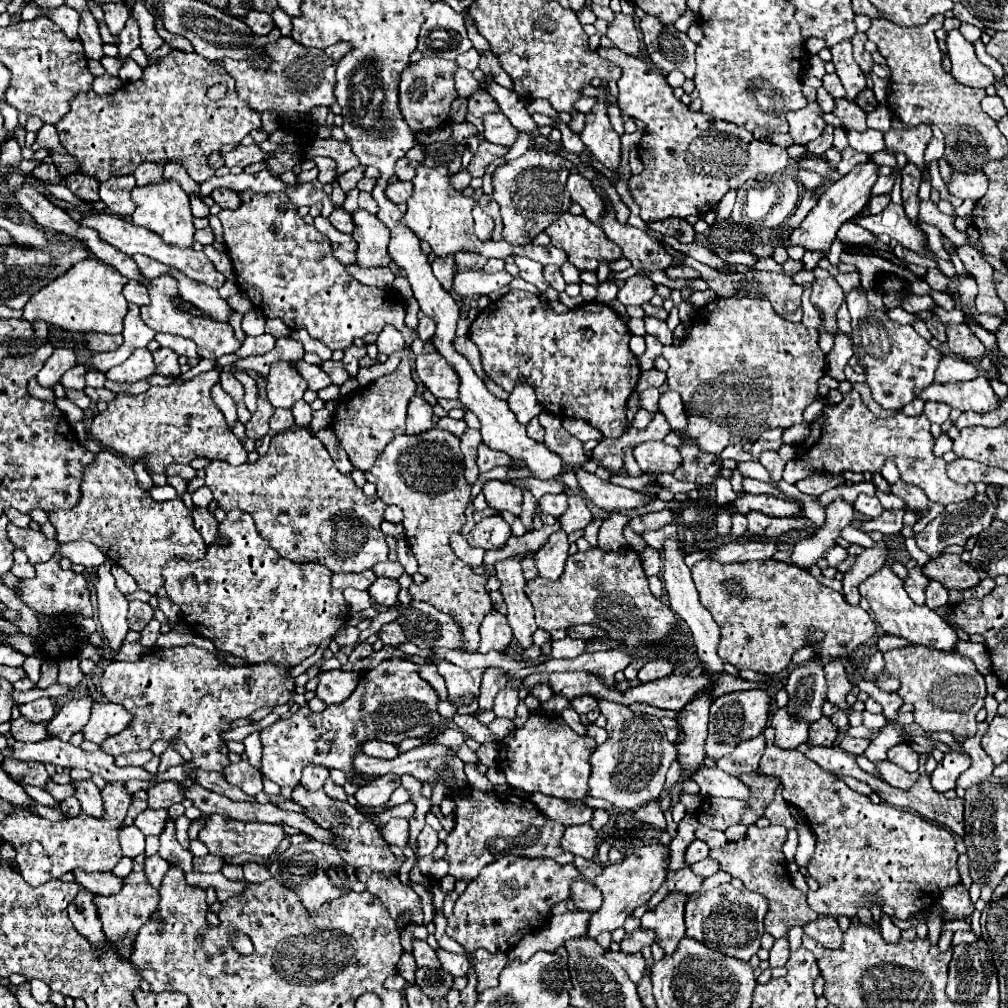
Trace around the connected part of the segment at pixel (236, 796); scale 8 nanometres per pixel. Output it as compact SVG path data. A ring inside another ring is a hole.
M196 771L196 781L198 781L202 787L210 789L210 791L216 791L216 793L220 793L220 795L230 797L232 801L250 801L250 803L254 803L254 801L256 801L254 797L246 795L244 791L240 791L240 787L236 787L236 785L228 783L228 781L224 779L224 775L222 775L222 773Z

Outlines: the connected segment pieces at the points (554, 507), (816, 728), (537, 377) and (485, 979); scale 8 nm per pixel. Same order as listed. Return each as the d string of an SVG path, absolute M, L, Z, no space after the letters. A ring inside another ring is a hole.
M558 493L558 495L544 495L540 499L540 509L544 513L550 513L554 517L560 517L566 509L568 509L568 501L566 501L566 493Z
M822 717L820 721L810 725L808 745L834 745L838 737L838 727L830 721L830 717Z
M512 289L504 297L492 301L480 315L474 319L470 327L470 339L478 345L484 371L508 393L516 387L516 383L526 381L532 385L540 405L558 417L578 417L596 427L604 439L618 439L628 429L626 419L626 401L634 393L640 365L638 359L628 349L630 331L626 323L612 311L610 305L602 305L596 301L584 303L578 309L568 313L554 313L546 307L540 295ZM590 327L594 331L592 339L584 339L582 329Z
M478 949L474 953L474 969L478 975L478 993L482 993L488 987L496 987L498 985L498 975L506 965L506 957L496 957L486 949Z

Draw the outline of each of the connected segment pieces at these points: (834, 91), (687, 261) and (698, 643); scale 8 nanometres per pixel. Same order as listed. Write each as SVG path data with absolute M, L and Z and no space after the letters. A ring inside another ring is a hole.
M832 73L832 75L824 75L824 89L834 97L834 99L842 99L844 95L846 95L846 91L844 91L844 87L842 87L842 83L840 83L840 79L838 79L838 75L836 73Z
M685 256L683 259L683 265L692 267L696 271L702 273L702 279L708 283L708 287L716 293L716 297L760 297L760 299L768 299L774 307L774 311L784 317L786 321L794 321L798 323L802 319L802 303L800 303L800 297L802 297L802 291L804 287L802 285L796 285L792 281L792 277L784 275L784 273L770 273L770 271L748 271L748 273L720 273L716 269L712 269L706 264L696 261L690 256Z
M666 541L664 543L664 587L668 591L668 599L670 599L670 607L674 609L674 613L690 627L692 631L692 639L694 639L694 647L698 651L698 659L700 665L706 669L704 673L710 675L718 675L720 671L724 671L724 661L718 657L716 649L720 643L720 627L716 625L716 621L712 619L710 611L700 603L698 599L698 591L696 585L690 577L690 569L684 563L684 553L680 553L678 543L676 541Z

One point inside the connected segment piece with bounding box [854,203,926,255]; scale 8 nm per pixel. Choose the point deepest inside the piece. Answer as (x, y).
(893, 221)

